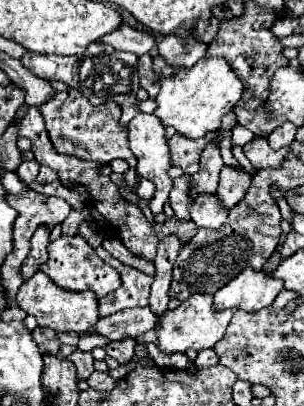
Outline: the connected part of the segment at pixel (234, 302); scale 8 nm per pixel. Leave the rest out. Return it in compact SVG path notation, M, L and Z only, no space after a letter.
M244 268L234 280L230 280L214 294L214 304L218 312L228 308L256 312L260 308L270 306L282 288L282 280L274 278L272 274Z

